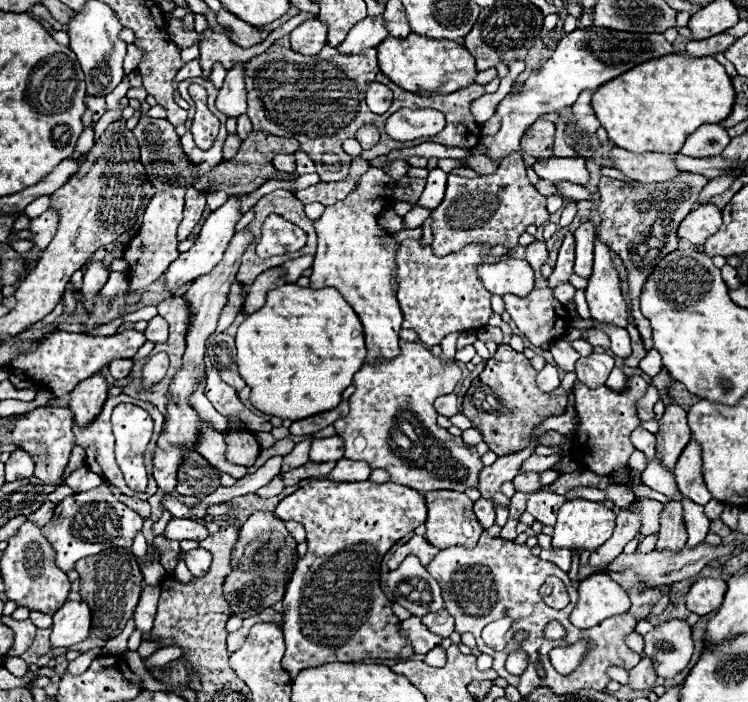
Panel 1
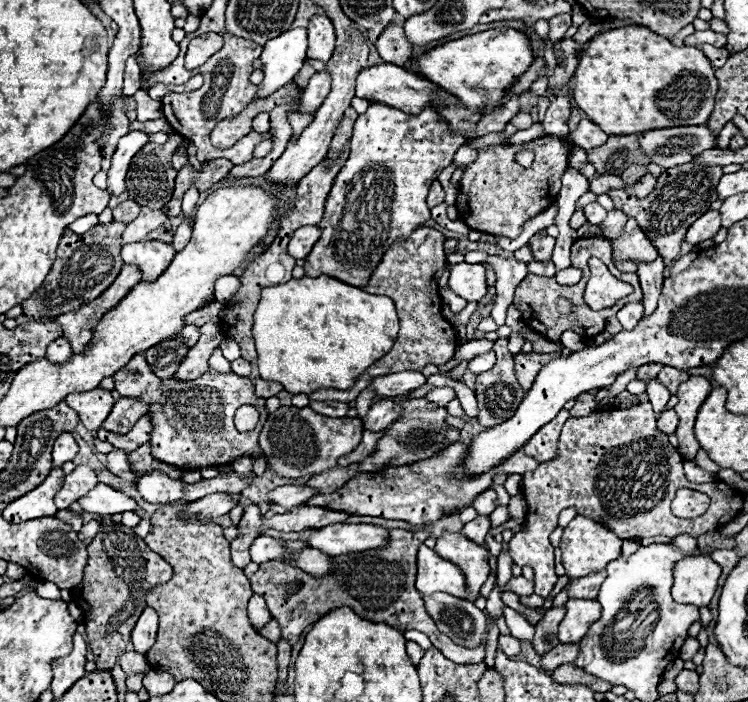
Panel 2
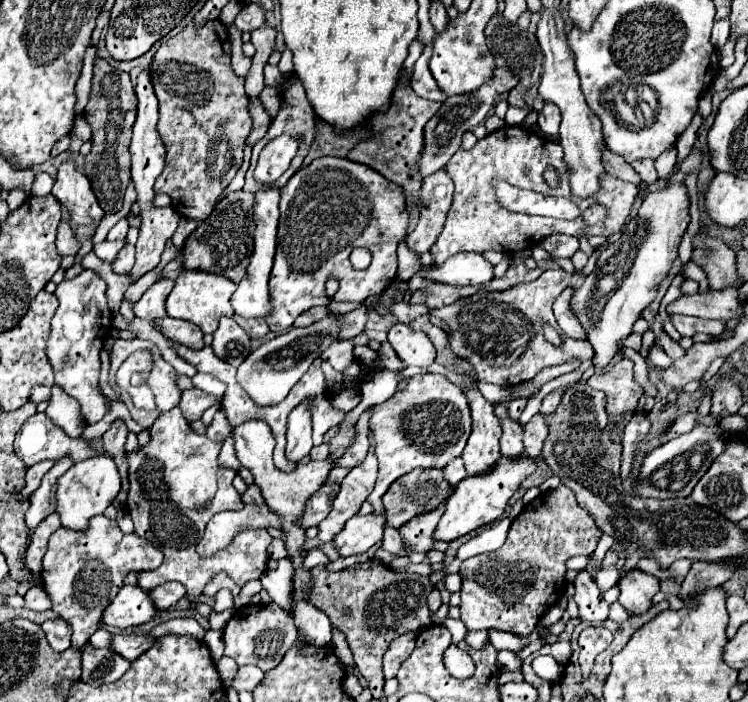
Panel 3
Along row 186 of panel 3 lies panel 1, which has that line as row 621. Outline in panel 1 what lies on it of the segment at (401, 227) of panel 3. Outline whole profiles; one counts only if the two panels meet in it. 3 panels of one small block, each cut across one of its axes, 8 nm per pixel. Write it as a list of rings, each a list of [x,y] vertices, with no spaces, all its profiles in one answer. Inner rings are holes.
[[[316,480],[286,496],[274,514],[302,522],[308,542],[308,552],[298,558],[282,598],[286,636],[282,666],[290,678],[294,680],[304,668],[328,662],[410,658],[414,648],[380,588],[380,562],[402,536],[424,524],[422,494],[394,482]]]

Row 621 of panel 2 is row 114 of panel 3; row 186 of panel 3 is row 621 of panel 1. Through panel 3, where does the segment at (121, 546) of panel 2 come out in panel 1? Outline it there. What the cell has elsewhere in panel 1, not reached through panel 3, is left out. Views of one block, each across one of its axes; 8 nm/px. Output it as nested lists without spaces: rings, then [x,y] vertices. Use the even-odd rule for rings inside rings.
[[[112,548],[96,556],[82,558],[76,562],[76,570],[80,574],[80,596],[92,610],[92,632],[102,640],[116,638],[124,630],[124,624],[132,618],[142,592],[142,574],[138,560],[130,550]]]

